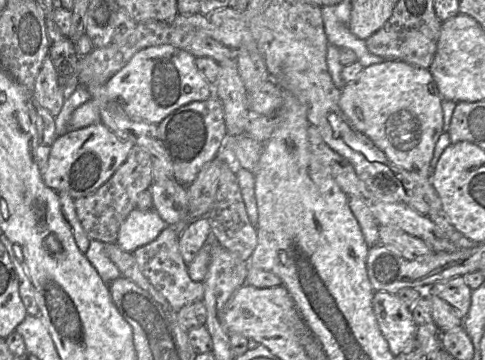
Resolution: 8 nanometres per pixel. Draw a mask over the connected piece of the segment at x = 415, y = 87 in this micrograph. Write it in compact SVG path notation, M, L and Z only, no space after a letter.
M386 60L363 68L355 81L341 88L339 107L353 127L367 137L394 165L423 179L430 200L428 217L447 236L455 230L443 211L430 180L430 162L443 133L443 98L428 69Z

